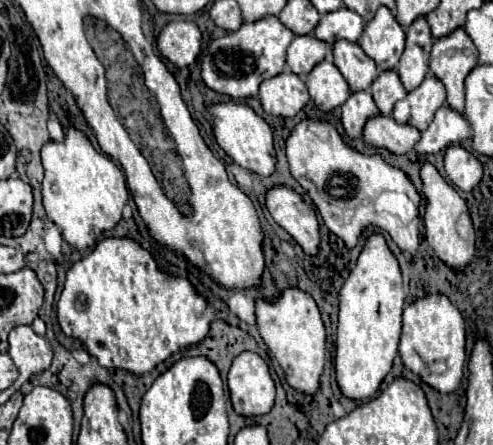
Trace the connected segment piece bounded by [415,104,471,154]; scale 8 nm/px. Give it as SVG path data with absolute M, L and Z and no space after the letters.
M443 104L437 112L429 128L421 134L421 140L415 144L419 154L437 154L443 152L451 144L459 144L463 138L471 136L471 126L467 118Z

